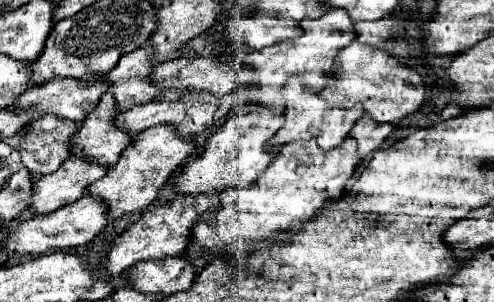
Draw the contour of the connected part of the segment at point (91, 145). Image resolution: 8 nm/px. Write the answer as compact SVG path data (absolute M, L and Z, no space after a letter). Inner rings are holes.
M105 92L95 110L85 116L81 128L71 136L71 156L91 160L101 166L115 164L135 134L115 128L113 118L113 98L109 92Z

